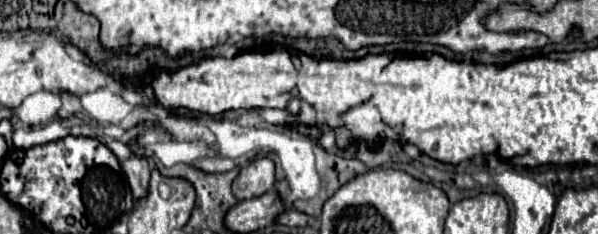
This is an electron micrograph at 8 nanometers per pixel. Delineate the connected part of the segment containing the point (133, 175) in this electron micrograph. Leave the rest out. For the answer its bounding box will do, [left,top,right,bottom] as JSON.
[122,157,152,201]

